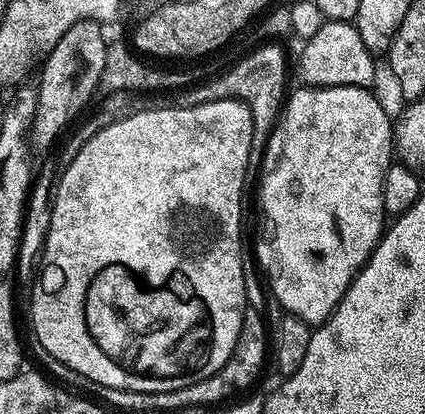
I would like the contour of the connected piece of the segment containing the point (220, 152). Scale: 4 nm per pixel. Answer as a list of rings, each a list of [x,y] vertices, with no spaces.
[[[223,98],[206,104],[198,104],[194,108],[158,108],[150,112],[138,112],[134,116],[126,116],[126,120],[118,120],[114,124],[102,128],[102,132],[98,132],[98,136],[86,140],[86,144],[82,144],[82,148],[78,148],[78,156],[74,156],[74,160],[70,160],[70,164],[59,171],[61,174],[60,183],[56,186],[56,199],[53,200],[52,206],[50,205],[52,219],[48,225],[48,235],[44,237],[44,249],[38,258],[38,273],[31,283],[31,285],[33,284],[32,330],[36,333],[35,341],[50,352],[54,359],[60,360],[62,364],[66,364],[74,372],[81,373],[82,376],[86,376],[106,388],[114,388],[115,390],[133,390],[134,392],[157,394],[158,392],[170,392],[178,388],[186,388],[186,384],[194,384],[198,380],[206,380],[206,376],[214,376],[214,372],[218,372],[218,368],[222,368],[222,364],[226,364],[226,360],[230,360],[230,356],[234,352],[234,344],[240,335],[244,312],[249,309],[246,285],[242,274],[242,268],[246,265],[246,258],[244,258],[244,246],[240,243],[240,213],[244,210],[243,204],[240,203],[240,197],[244,194],[244,177],[248,174],[248,161],[251,160],[252,154],[254,155],[255,136],[254,120],[248,105],[245,102],[239,102],[237,98]]]

